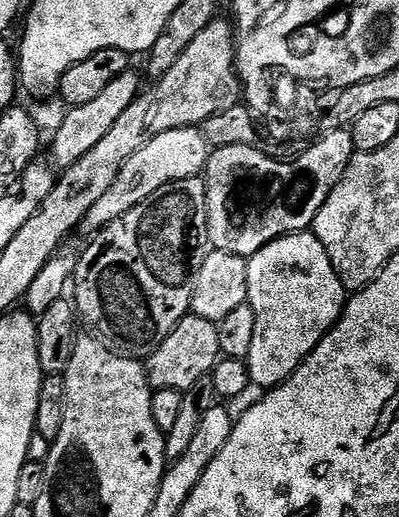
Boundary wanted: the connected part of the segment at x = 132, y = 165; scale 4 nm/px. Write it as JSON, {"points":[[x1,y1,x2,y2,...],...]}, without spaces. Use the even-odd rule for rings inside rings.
{"points":[[198,127,173,129,164,131,164,135,156,135,156,139,144,143,144,147,140,147,140,151,136,151,136,155,132,155,132,159,124,163,124,171,116,175,116,183,112,183,112,187,108,187,104,195,100,195,100,203,96,203,92,211,88,211,84,229,87,229,90,235,97,235,116,219,128,215,132,207,144,203,148,195,156,195,160,187,168,187,168,183,173,181,199,176,210,162,211,152,210,142]]}

